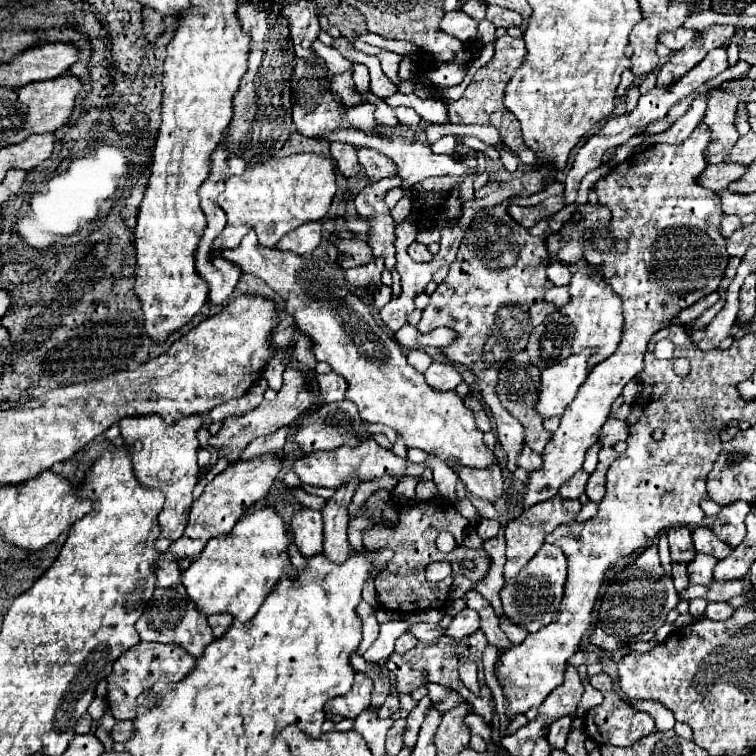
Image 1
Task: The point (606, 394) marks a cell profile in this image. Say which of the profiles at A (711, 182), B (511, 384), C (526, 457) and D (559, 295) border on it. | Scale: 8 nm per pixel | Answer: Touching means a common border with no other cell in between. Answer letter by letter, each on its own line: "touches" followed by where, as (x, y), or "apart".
A: touches (702, 185)
B: touches (546, 443)
C: touches (541, 464)
D: apart

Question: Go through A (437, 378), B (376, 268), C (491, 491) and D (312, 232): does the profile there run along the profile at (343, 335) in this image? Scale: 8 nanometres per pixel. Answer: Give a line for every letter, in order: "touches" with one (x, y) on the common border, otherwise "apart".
A: touches (433, 387)
B: touches (350, 281)
C: touches (471, 466)
D: touches (298, 253)

